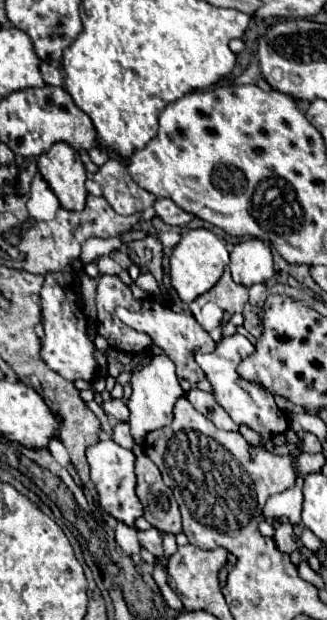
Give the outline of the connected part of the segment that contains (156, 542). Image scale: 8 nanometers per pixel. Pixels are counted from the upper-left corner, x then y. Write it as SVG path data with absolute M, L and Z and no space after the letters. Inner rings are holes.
M148 529L148 531L138 531L138 541L140 545L150 551L154 557L162 557L162 533L158 529Z

